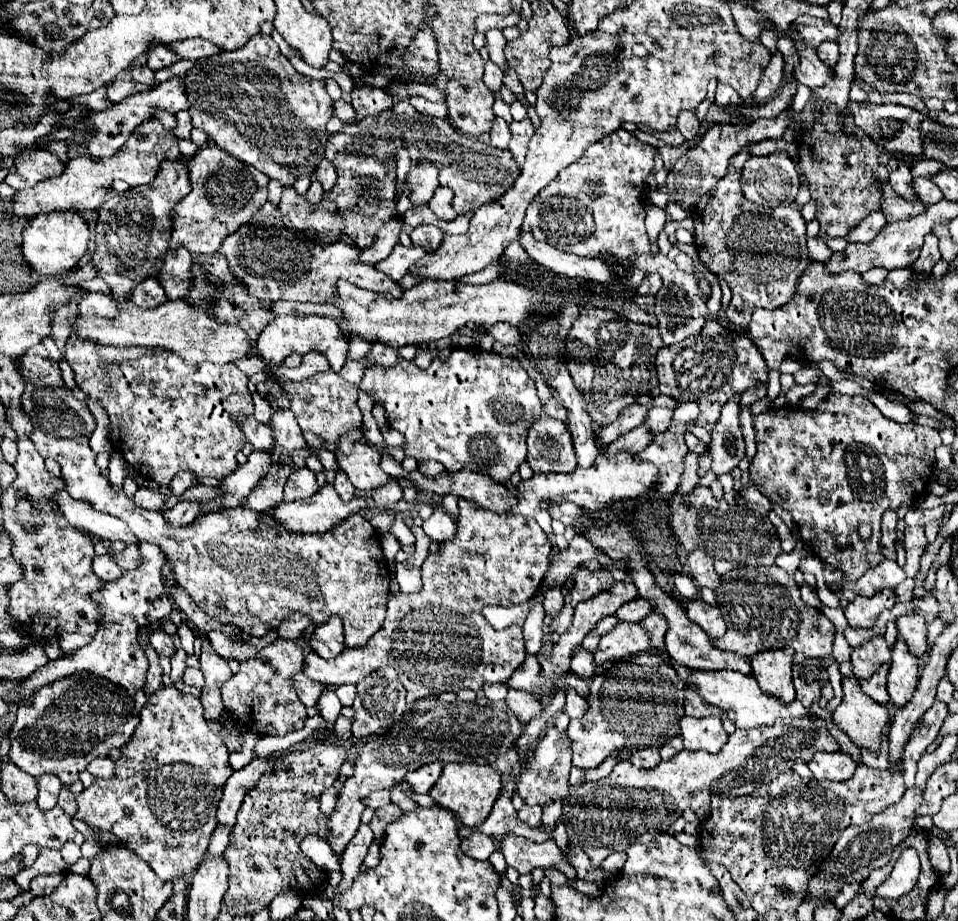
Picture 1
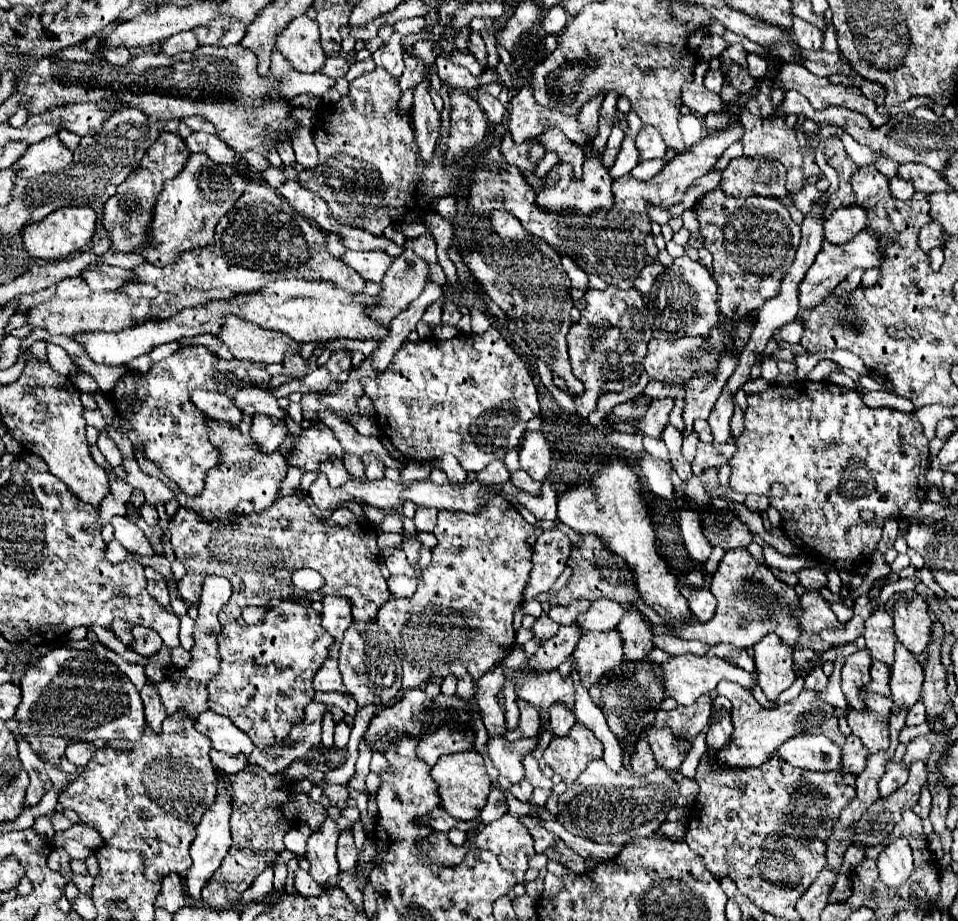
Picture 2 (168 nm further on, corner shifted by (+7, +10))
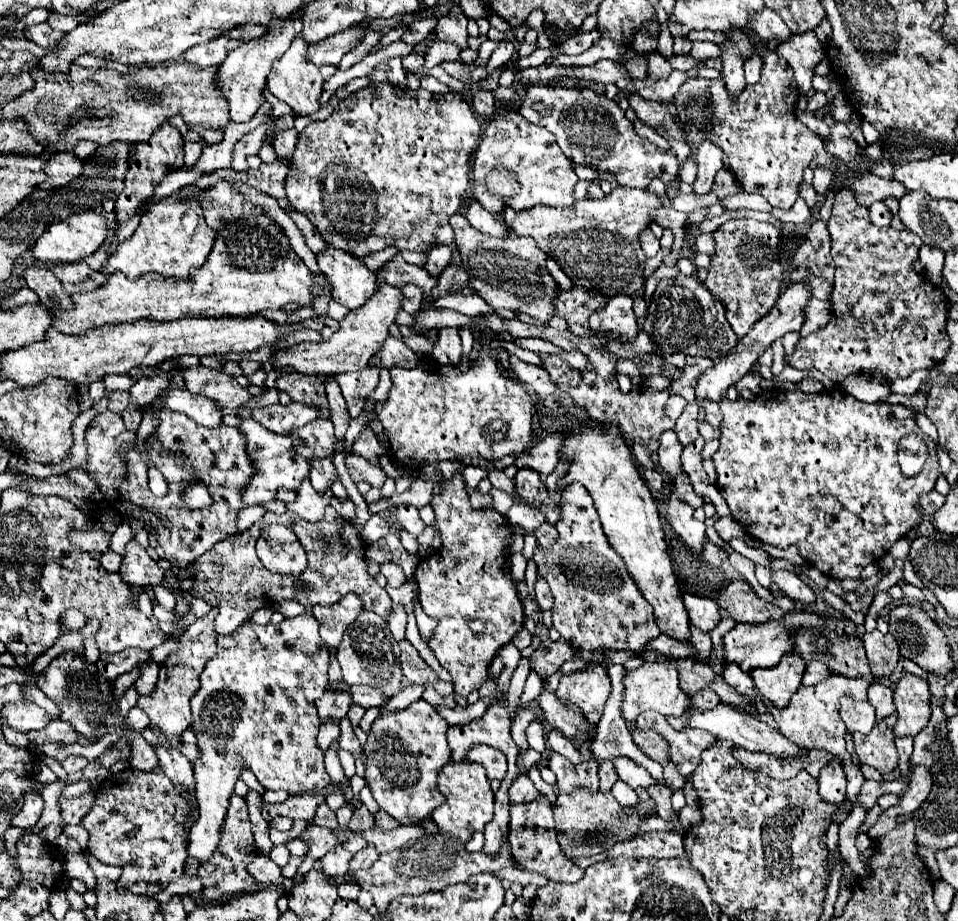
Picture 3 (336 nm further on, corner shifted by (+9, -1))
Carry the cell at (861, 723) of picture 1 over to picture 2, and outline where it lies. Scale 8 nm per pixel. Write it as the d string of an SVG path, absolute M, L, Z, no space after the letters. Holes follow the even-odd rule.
M862 692L864 702L866 702L866 712L856 712L850 708L848 714L848 724L864 744L864 748L870 754L876 754L880 750L888 750L890 738L888 738L888 718L892 712L892 700L888 696L878 696L878 694L868 694Z

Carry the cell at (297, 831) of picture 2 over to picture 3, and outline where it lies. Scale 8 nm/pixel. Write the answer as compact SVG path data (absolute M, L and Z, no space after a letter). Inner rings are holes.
M274 845L272 851L270 851L270 857L278 867L284 867L288 863L288 859L290 859L290 851L288 851L286 845Z

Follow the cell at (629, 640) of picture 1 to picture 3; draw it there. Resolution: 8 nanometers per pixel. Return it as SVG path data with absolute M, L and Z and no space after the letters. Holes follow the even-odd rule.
M590 663L582 671L562 675L556 695L564 703L578 705L590 723L598 723L610 695L610 675L604 665Z

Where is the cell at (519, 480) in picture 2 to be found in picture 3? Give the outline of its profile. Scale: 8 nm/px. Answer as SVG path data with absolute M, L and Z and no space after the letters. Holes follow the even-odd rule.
M490 471L490 473L488 473L488 479L490 479L490 483L492 483L496 489L500 489L500 491L504 491L504 493L508 493L508 495L514 495L514 493L516 493L514 481L508 479L508 477L504 475L504 471Z

